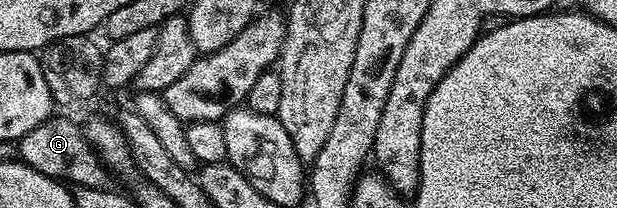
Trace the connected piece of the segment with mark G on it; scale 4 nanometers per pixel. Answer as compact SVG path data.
M50 115L49 119L39 122L35 130L23 134L19 141L19 156L35 170L48 176L56 176L62 182L80 188L104 188L110 182L110 169L97 155L92 144L85 136L85 129L79 123L65 116Z

